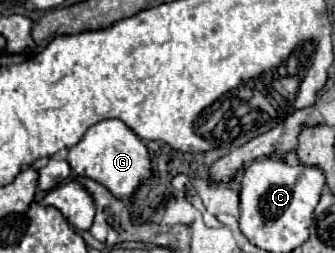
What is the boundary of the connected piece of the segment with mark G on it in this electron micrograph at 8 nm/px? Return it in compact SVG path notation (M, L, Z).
M105 119L95 123L83 139L69 149L67 163L71 165L71 171L81 177L95 179L103 187L107 187L115 199L131 199L135 191L151 179L153 165L149 159L149 149L145 143L119 119Z

